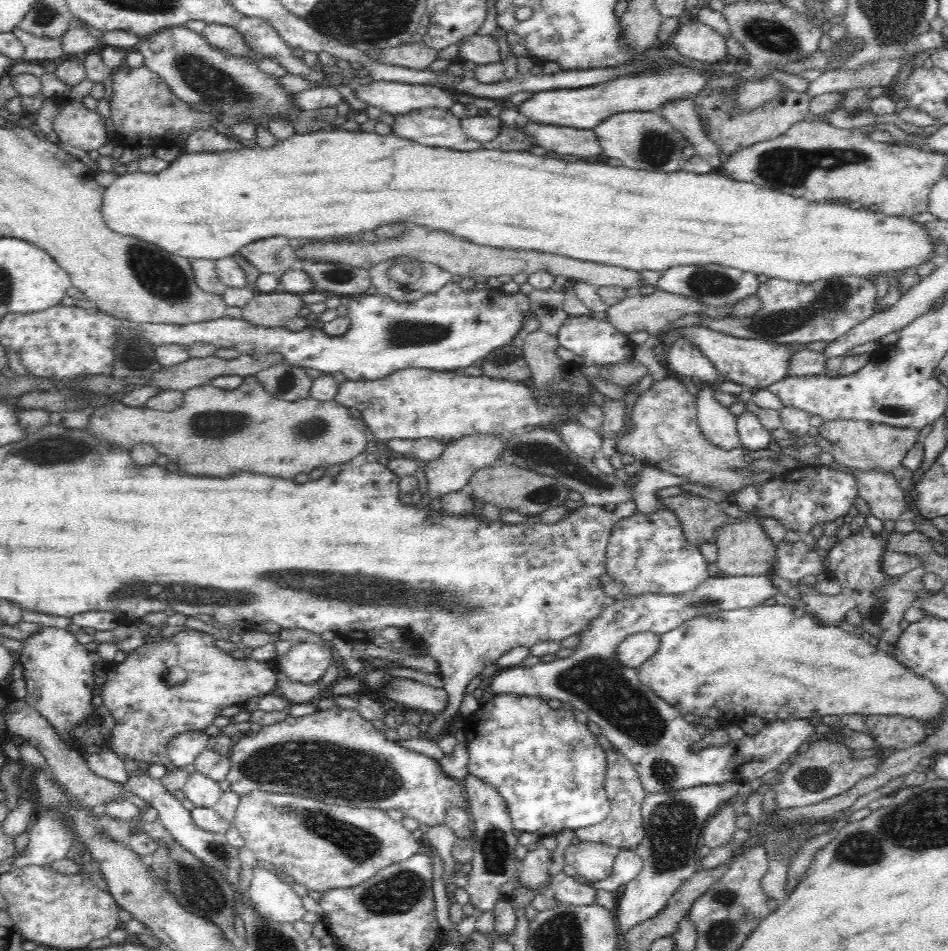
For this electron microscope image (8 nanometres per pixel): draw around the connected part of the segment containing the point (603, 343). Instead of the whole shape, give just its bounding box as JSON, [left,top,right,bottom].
[557,315,634,368]

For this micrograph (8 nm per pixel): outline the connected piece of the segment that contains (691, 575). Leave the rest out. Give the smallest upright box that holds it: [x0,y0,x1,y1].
[605,502,709,597]

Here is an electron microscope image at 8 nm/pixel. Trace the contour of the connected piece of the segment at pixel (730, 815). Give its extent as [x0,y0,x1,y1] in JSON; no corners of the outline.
[701,801,737,850]

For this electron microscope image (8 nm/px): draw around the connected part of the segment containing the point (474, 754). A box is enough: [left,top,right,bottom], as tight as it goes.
[462,694,610,836]

